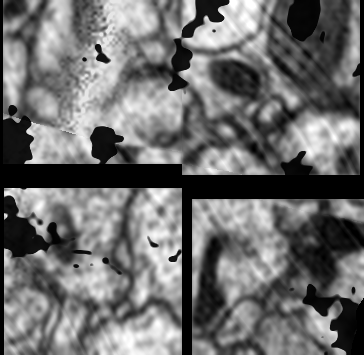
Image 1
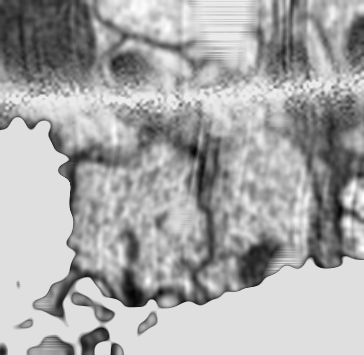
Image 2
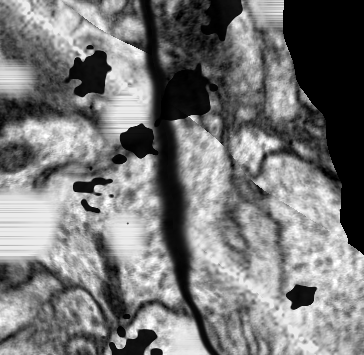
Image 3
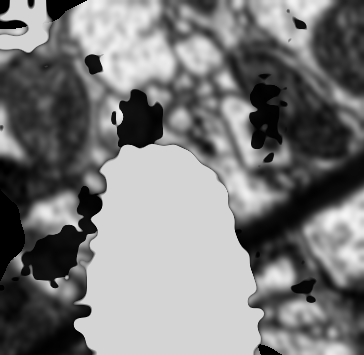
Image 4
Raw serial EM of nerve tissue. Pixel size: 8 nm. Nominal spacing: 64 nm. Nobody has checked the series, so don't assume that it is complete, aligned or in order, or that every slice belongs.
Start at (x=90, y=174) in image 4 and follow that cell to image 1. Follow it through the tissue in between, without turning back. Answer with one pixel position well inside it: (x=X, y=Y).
(x=273, y=107)

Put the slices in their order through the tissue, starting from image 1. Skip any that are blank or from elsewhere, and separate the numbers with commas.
1, 3, 2, 4

